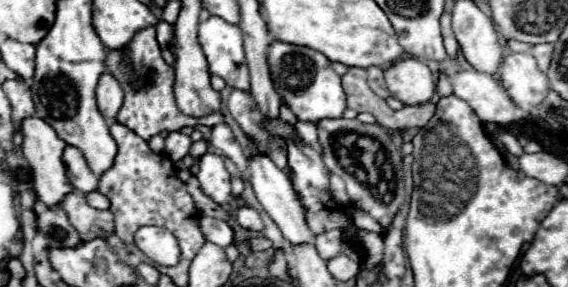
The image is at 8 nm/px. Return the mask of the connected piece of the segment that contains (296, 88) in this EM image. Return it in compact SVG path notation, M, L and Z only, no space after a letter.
M273 42L269 46L269 66L279 96L291 106L297 118L319 122L323 118L339 118L343 114L347 104L345 92L341 88L341 78L321 52L287 42Z

